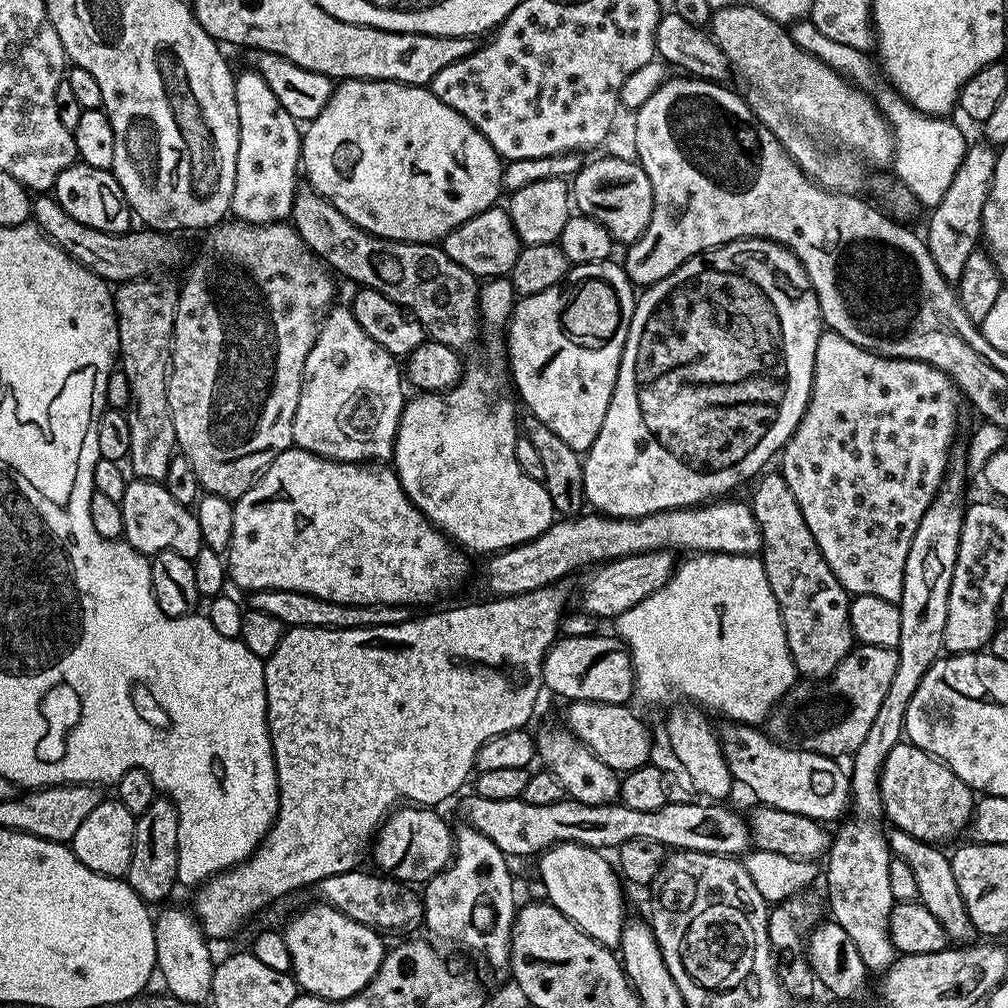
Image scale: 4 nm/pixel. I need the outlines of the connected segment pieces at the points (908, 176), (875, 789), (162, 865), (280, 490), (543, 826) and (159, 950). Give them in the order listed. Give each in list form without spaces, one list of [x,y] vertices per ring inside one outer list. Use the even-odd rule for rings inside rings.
[[[811,19],[797,20],[791,25],[790,31],[794,42],[798,42],[802,50],[814,53],[819,60],[826,62],[840,75],[847,76],[853,84],[868,93],[892,130],[892,167],[894,166],[899,183],[911,190],[921,207],[926,206],[931,210],[940,204],[969,148],[968,139],[966,140],[963,132],[950,122],[951,119],[928,116],[913,107],[887,80],[871,55],[854,50],[854,46],[832,41],[828,35],[818,31],[818,26],[814,26]]]
[[[959,454],[955,455],[954,457],[951,457],[949,459],[948,470],[947,472],[945,472],[945,478],[943,483],[941,484],[940,491],[937,492],[935,498],[931,502],[931,506],[928,507],[928,509],[922,516],[920,523],[918,524],[917,530],[915,530],[914,539],[910,544],[910,551],[906,558],[906,570],[903,574],[902,598],[900,599],[900,601],[898,601],[898,607],[900,609],[900,621],[902,622],[901,633],[899,635],[899,646],[897,648],[897,652],[899,654],[898,669],[895,670],[894,679],[890,684],[890,688],[886,692],[886,697],[884,697],[882,700],[881,709],[878,710],[877,717],[874,718],[874,723],[872,726],[870,726],[869,733],[866,734],[865,741],[862,742],[858,750],[852,754],[852,768],[850,767],[849,771],[849,780],[851,782],[852,792],[852,802],[850,805],[849,815],[849,818],[851,818],[848,822],[843,821],[838,826],[841,827],[839,828],[837,834],[835,832],[835,834],[833,835],[833,838],[831,839],[829,845],[829,849],[826,853],[826,886],[829,892],[828,900],[826,896],[826,904],[827,907],[828,904],[830,906],[830,912],[832,914],[831,919],[833,920],[833,923],[842,926],[842,930],[844,930],[846,934],[850,935],[850,940],[854,942],[854,946],[857,947],[858,954],[861,955],[863,964],[866,965],[866,967],[871,973],[874,974],[882,974],[886,969],[889,968],[889,966],[891,966],[896,957],[896,951],[893,946],[891,936],[889,934],[889,916],[892,913],[892,908],[894,904],[896,903],[893,898],[893,894],[891,893],[890,885],[890,862],[891,860],[893,860],[893,856],[889,850],[886,830],[885,828],[882,828],[882,822],[884,820],[884,804],[881,802],[880,772],[881,767],[884,765],[885,758],[887,758],[890,754],[890,750],[892,750],[896,744],[901,743],[904,733],[906,706],[909,705],[910,698],[913,697],[914,691],[916,691],[918,688],[918,683],[921,682],[922,678],[926,674],[926,670],[930,668],[930,666],[934,663],[936,659],[939,659],[939,656],[943,651],[944,634],[946,626],[946,606],[949,605],[950,581],[953,577],[954,563],[957,562],[958,542],[960,541],[961,536],[961,524],[964,521],[964,513],[966,508],[966,504],[963,504],[962,502],[962,498],[964,496],[963,490],[966,486],[966,478],[968,478],[967,459],[963,455],[959,456]]]
[[[163,794],[157,795],[144,813],[136,817],[132,857],[126,883],[134,890],[134,894],[141,896],[144,903],[149,906],[164,902],[159,900],[166,899],[171,894],[172,887],[177,887],[179,829],[180,819],[176,803]]]
[[[295,446],[287,448],[258,479],[233,503],[234,510],[234,534],[230,534],[230,546],[226,553],[228,566],[228,578],[234,585],[237,584],[245,594],[261,592],[262,590],[294,590],[302,594],[317,596],[330,602],[339,604],[398,604],[401,606],[413,606],[412,604],[424,604],[451,588],[456,588],[468,576],[469,557],[457,545],[453,544],[435,524],[410,502],[406,490],[402,490],[400,480],[395,471],[388,466],[377,466],[372,462],[347,464],[341,460],[327,460],[313,452],[307,452]]]
[[[469,794],[460,804],[463,823],[478,830],[509,858],[532,856],[556,844],[581,844],[597,850],[619,849],[634,838],[650,838],[665,849],[709,852],[715,856],[739,857],[750,848],[750,833],[743,815],[716,802],[663,804],[658,810],[630,810],[622,803],[586,806],[577,800],[560,799],[546,806],[532,806],[522,799],[482,798]]]
[[[184,908],[159,909],[156,926],[156,972],[164,979],[167,995],[188,1004],[200,1004],[212,994],[214,959],[208,949],[209,941],[191,911]]]

